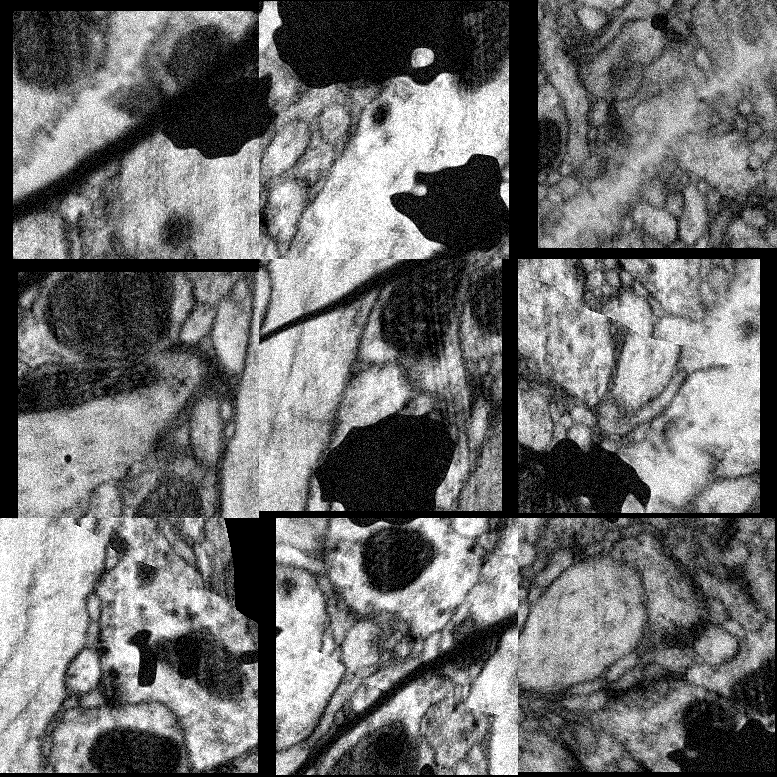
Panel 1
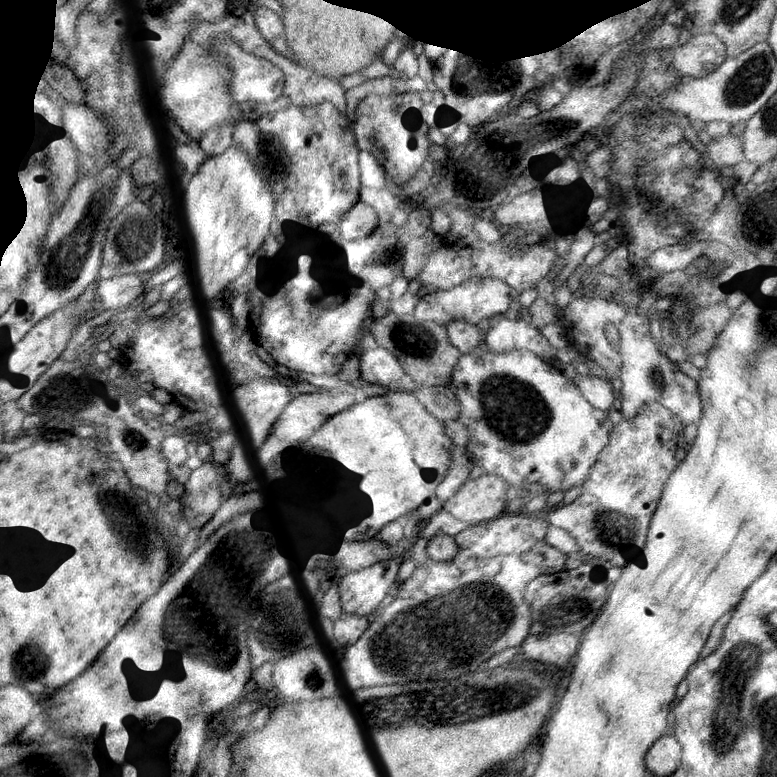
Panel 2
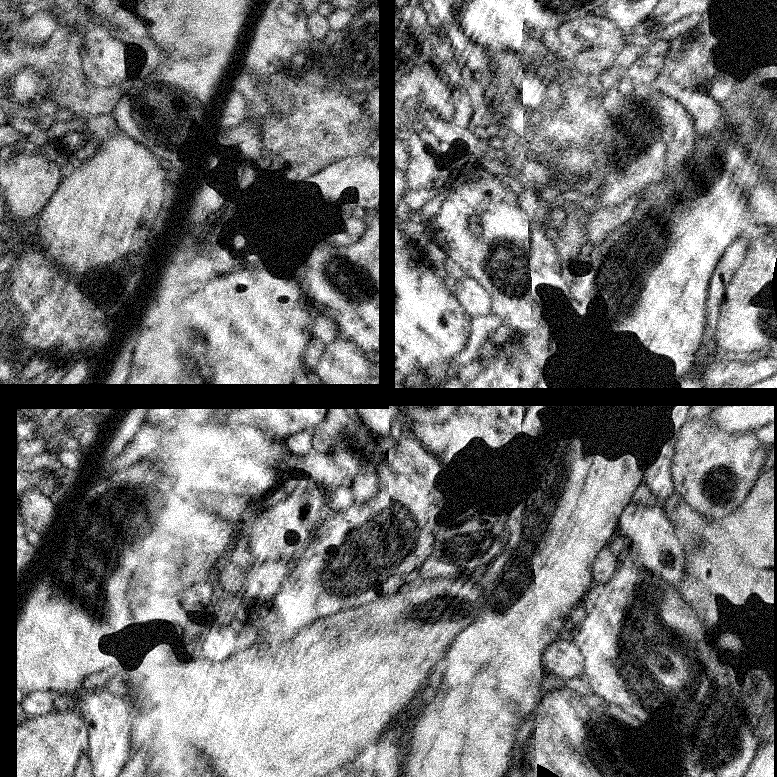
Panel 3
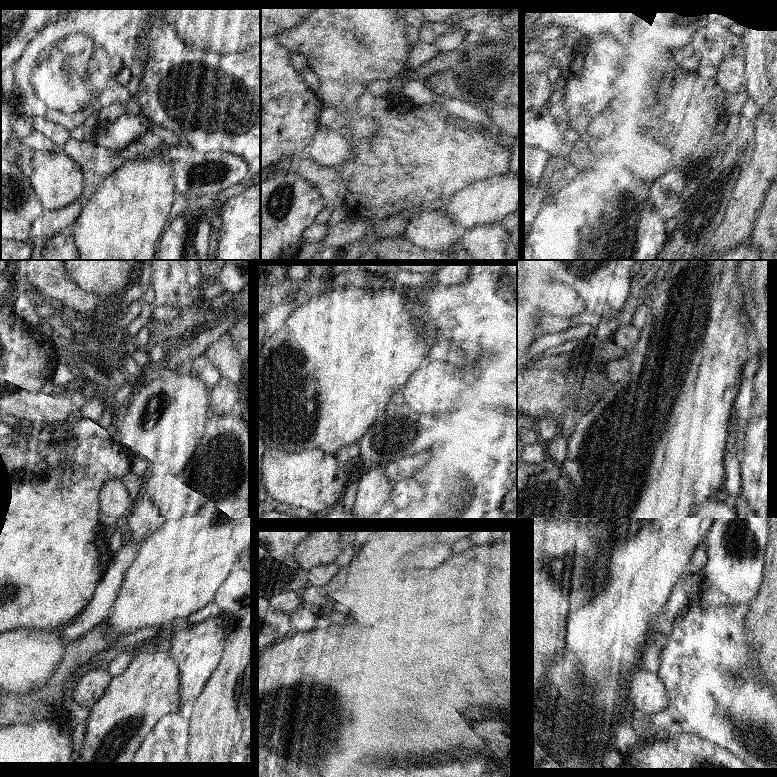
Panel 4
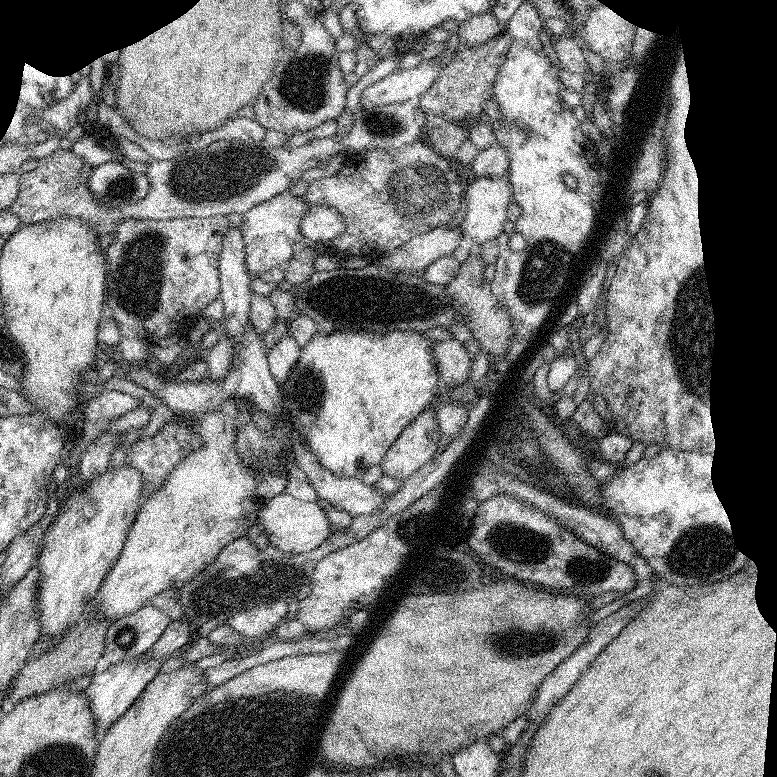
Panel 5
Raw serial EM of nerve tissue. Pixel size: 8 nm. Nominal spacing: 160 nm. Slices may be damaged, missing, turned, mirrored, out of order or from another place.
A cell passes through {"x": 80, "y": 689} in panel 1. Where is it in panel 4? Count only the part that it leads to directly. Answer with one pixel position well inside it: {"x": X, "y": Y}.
{"x": 649, "y": 693}

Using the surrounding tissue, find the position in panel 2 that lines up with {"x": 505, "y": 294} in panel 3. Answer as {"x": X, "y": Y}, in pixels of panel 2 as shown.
{"x": 643, "y": 386}

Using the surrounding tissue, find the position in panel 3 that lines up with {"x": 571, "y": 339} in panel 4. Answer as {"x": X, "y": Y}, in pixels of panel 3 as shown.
{"x": 506, "y": 351}

